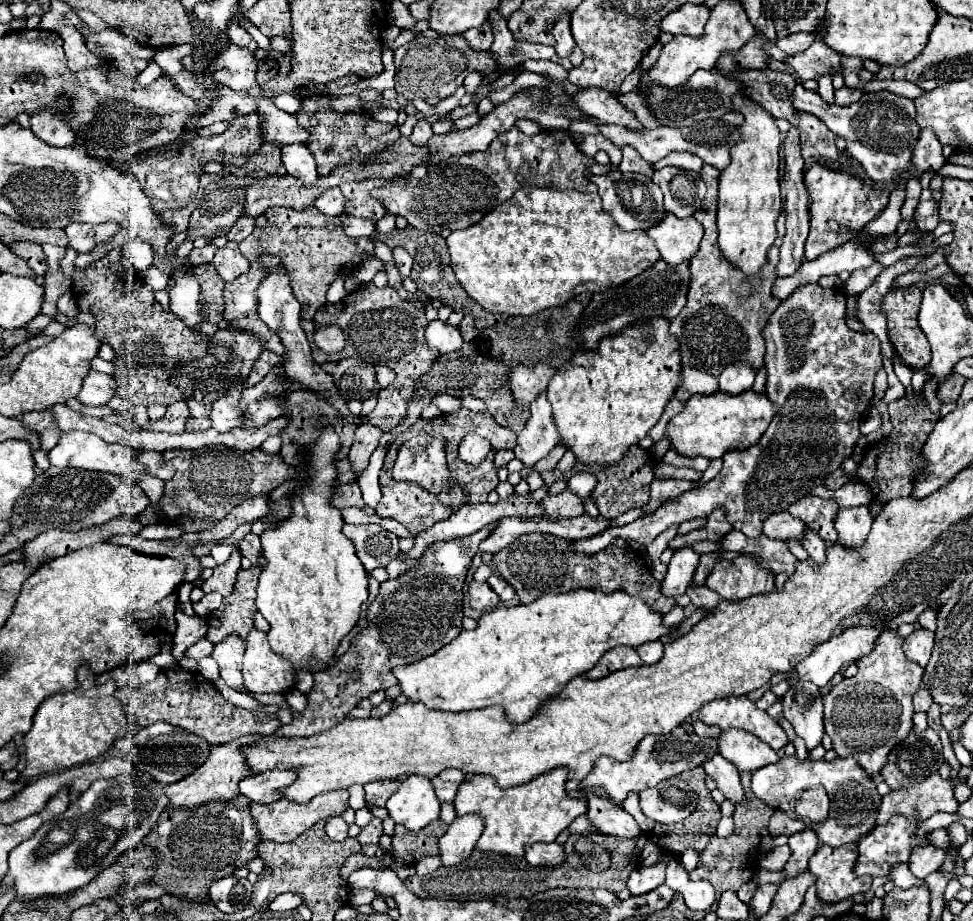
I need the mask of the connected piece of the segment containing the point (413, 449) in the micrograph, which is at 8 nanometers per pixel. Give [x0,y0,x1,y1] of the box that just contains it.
[393,434,467,511]

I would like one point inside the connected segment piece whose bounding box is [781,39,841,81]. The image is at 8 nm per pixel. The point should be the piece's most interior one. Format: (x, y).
(818, 59)

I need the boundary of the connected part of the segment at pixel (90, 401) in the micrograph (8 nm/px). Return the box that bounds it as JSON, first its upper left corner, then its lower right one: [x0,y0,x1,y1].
[77,371,117,407]

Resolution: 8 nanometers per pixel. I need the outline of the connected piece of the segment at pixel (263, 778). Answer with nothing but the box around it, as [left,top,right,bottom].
[239,771,295,803]

